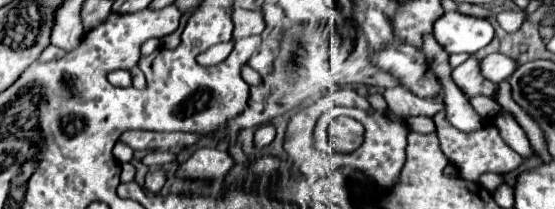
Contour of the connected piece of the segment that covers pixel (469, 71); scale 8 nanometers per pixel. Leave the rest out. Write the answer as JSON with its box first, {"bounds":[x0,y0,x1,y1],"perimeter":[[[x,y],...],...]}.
{"bounds":[452,57,494,97],"perimeter":[[[470,57],[466,63],[456,67],[452,71],[452,79],[466,97],[478,97],[478,95],[492,97],[490,91],[494,91],[494,83],[490,83],[486,77],[482,77],[482,73],[478,69],[478,61],[474,57]]]}

